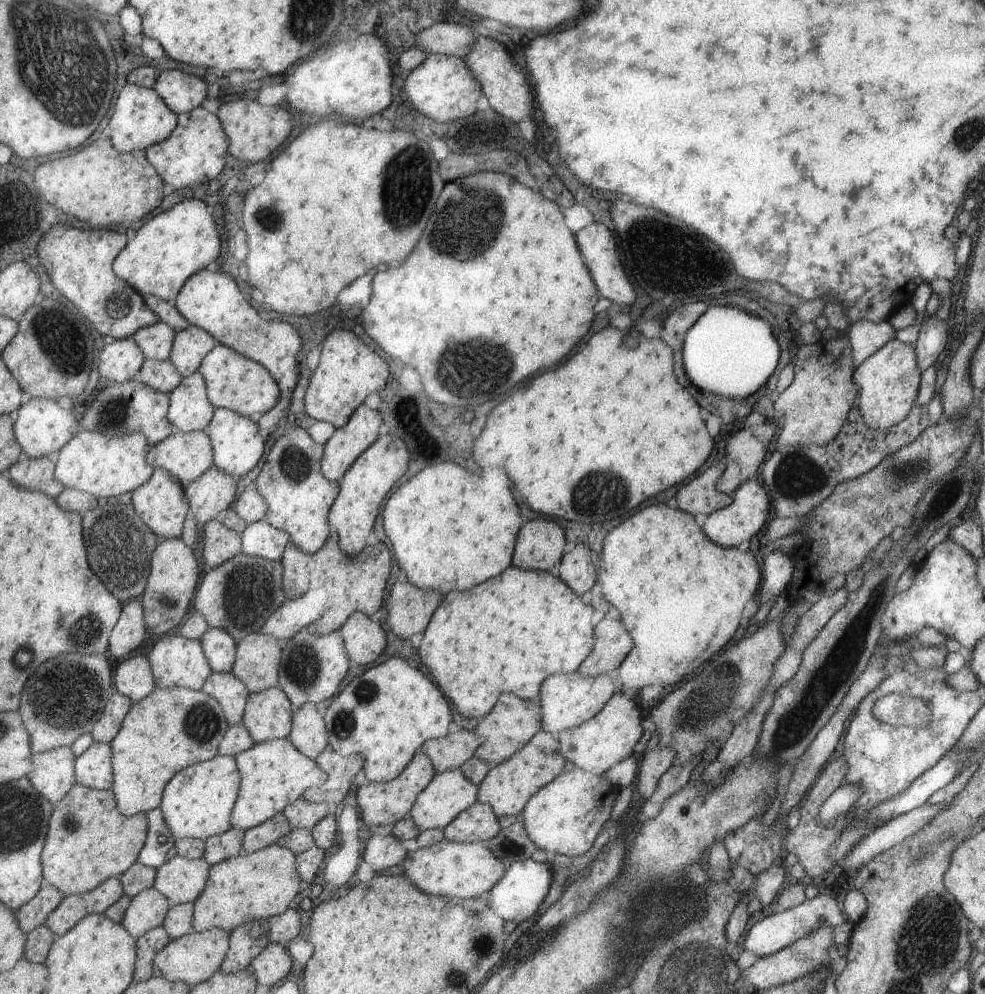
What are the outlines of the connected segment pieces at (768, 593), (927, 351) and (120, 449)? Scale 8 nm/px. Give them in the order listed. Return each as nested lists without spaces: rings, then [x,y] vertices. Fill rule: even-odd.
[[[779,550],[771,551],[762,562],[761,574],[763,582],[759,588],[760,604],[776,600],[779,594],[786,592],[791,580],[793,564],[791,556],[787,556]]]
[[[931,316],[927,321],[923,320],[918,330],[918,339],[914,342],[917,368],[922,373],[935,362],[939,352],[947,344],[947,330],[945,322],[941,322]]]
[[[80,429],[54,455],[54,477],[67,489],[80,490],[96,498],[103,496],[113,501],[119,494],[131,492],[134,488],[149,480],[153,468],[146,462],[146,453],[150,448],[151,445],[147,442],[143,433],[129,433],[122,437],[106,437],[97,431]]]

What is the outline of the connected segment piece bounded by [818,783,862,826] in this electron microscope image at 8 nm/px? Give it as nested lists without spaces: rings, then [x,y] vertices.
[[[843,783],[839,785],[825,799],[818,812],[818,821],[825,826],[827,822],[835,822],[838,814],[843,814],[854,806],[854,802],[860,797],[862,786],[854,785],[853,783]]]

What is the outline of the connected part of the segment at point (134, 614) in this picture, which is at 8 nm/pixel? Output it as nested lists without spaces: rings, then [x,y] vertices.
[[[139,599],[124,603],[108,638],[108,656],[113,660],[135,650],[147,634]]]

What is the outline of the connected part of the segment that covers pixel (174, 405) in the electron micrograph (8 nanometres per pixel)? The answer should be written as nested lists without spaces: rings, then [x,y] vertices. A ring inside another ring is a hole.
[[[197,371],[189,376],[182,377],[181,382],[168,394],[169,404],[167,420],[179,431],[203,431],[212,417],[214,408],[206,397],[206,388],[203,377]]]

